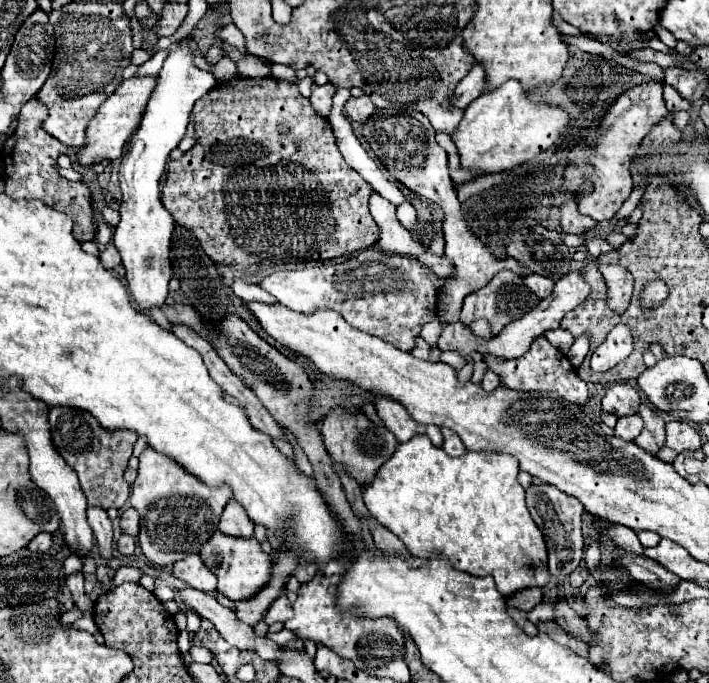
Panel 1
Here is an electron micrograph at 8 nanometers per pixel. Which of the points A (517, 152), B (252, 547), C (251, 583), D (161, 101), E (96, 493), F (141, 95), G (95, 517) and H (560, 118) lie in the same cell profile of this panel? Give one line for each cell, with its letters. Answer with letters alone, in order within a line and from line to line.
A H
B C
D
E
F
G

